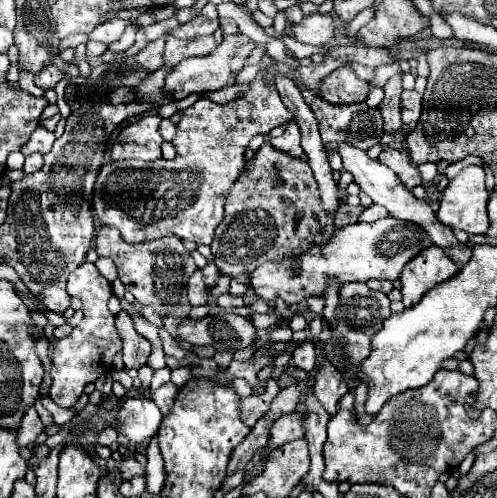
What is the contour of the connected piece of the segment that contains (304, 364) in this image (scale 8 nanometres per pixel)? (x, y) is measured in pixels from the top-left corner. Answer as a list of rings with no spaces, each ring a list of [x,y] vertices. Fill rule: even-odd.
[[[300,343],[292,351],[292,363],[300,369],[314,371],[316,367],[316,347],[312,343]]]

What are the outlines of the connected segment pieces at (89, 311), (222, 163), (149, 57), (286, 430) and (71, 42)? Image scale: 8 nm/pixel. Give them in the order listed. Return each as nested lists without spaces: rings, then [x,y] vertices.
[[[84,263],[70,273],[66,293],[82,301],[84,319],[72,329],[68,337],[58,339],[50,353],[52,387],[48,395],[60,407],[72,407],[88,383],[96,383],[102,373],[108,373],[112,369],[112,359],[122,349],[122,339],[114,325],[114,315],[106,307],[108,299],[112,297],[112,287],[100,275],[94,263]]]
[[[268,53],[262,55],[260,59],[260,71],[258,75],[250,81],[250,87],[242,93],[242,97],[218,105],[208,99],[198,99],[190,109],[180,111],[180,123],[176,125],[176,137],[172,141],[176,149],[176,157],[172,161],[158,159],[152,163],[146,161],[112,161],[104,163],[96,187],[94,187],[94,213],[100,219],[102,225],[116,227],[126,243],[142,243],[142,241],[152,241],[164,235],[178,235],[186,241],[194,241],[198,245],[210,245],[214,237],[216,225],[224,219],[224,201],[240,173],[244,171],[246,159],[244,151],[250,143],[250,139],[258,133],[268,133],[274,127],[292,121],[292,111],[284,107],[280,95],[276,93],[274,83],[268,79],[268,69],[272,65],[272,59]]]
[[[164,37],[148,43],[142,51],[138,51],[134,55],[134,61],[136,65],[140,65],[144,71],[152,73],[156,71],[158,67],[162,67],[162,51],[164,51]]]
[[[288,413],[272,423],[268,445],[278,449],[290,441],[300,439],[300,437],[304,437],[304,417],[298,413]]]
[[[75,34],[70,35],[61,40],[59,45],[59,52],[58,55],[65,49],[75,49],[81,43],[87,43],[89,41],[88,34]]]

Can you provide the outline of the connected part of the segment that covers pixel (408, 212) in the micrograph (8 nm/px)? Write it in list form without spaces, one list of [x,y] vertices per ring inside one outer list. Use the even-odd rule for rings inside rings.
[[[340,143],[338,153],[342,155],[344,169],[354,175],[354,181],[360,185],[360,189],[362,189],[364,193],[368,193],[368,195],[374,199],[374,203],[384,205],[384,207],[388,209],[388,213],[390,213],[392,217],[396,217],[396,219],[402,219],[402,221],[410,221],[410,223],[420,225],[420,227],[428,233],[430,241],[432,241],[434,245],[442,247],[444,253],[446,253],[458,267],[462,267],[462,265],[468,263],[468,259],[472,257],[472,249],[470,249],[468,245],[460,243],[460,241],[454,237],[452,229],[448,229],[446,225],[442,225],[442,223],[436,219],[432,207],[430,207],[426,201],[416,199],[416,197],[402,185],[402,181],[398,179],[398,175],[396,175],[392,169],[388,169],[386,165],[380,165],[380,161],[370,159],[370,157],[366,155],[366,151],[356,149],[356,147],[348,145],[348,143]]]

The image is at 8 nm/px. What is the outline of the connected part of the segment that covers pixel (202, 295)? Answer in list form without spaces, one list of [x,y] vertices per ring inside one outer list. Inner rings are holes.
[[[200,269],[188,281],[188,301],[192,305],[206,305],[208,303],[208,289],[204,287],[204,279]]]

